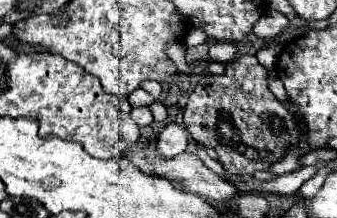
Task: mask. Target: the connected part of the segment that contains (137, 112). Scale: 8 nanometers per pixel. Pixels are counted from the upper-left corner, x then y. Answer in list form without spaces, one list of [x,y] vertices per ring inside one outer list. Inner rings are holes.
[[[134,108],[132,118],[138,126],[150,126],[152,124],[152,112],[150,108]]]

